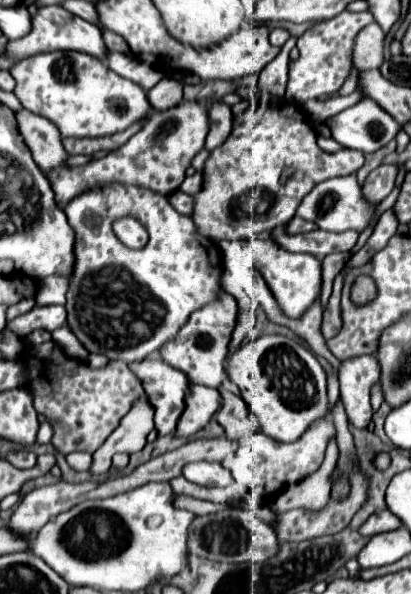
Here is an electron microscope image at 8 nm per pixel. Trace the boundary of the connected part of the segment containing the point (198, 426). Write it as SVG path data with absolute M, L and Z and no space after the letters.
M198 384L190 386L190 394L186 398L186 410L178 420L178 428L174 436L176 438L194 436L212 420L212 416L220 410L220 406L222 406L222 398L216 388L198 386Z

